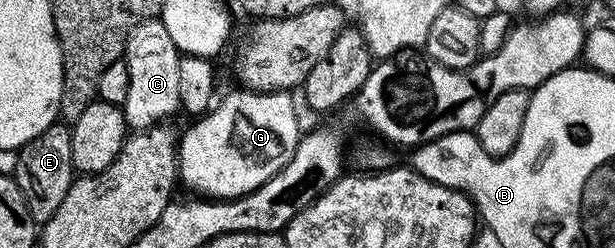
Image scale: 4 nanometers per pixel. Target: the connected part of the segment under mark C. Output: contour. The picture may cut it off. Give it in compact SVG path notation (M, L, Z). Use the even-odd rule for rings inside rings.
M161 20L140 22L126 40L124 55L130 83L124 105L126 124L131 131L148 130L165 123L174 113L179 113L179 67L180 53Z

